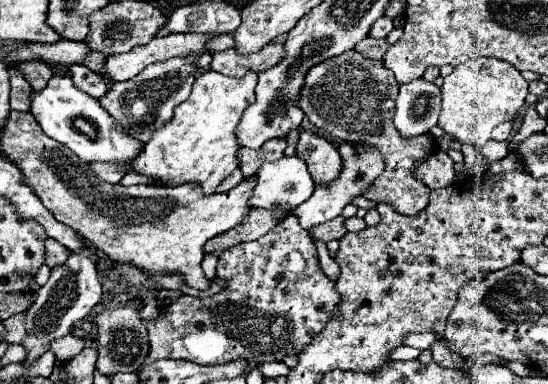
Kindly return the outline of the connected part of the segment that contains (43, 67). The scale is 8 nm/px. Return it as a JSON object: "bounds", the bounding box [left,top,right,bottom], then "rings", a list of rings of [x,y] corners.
{"bounds":[17,60,53,90],"rings":[[[39,60],[17,64],[17,68],[23,72],[25,80],[31,84],[33,90],[43,90],[43,86],[47,86],[49,78],[53,76],[53,68],[47,62],[39,62]]]}

